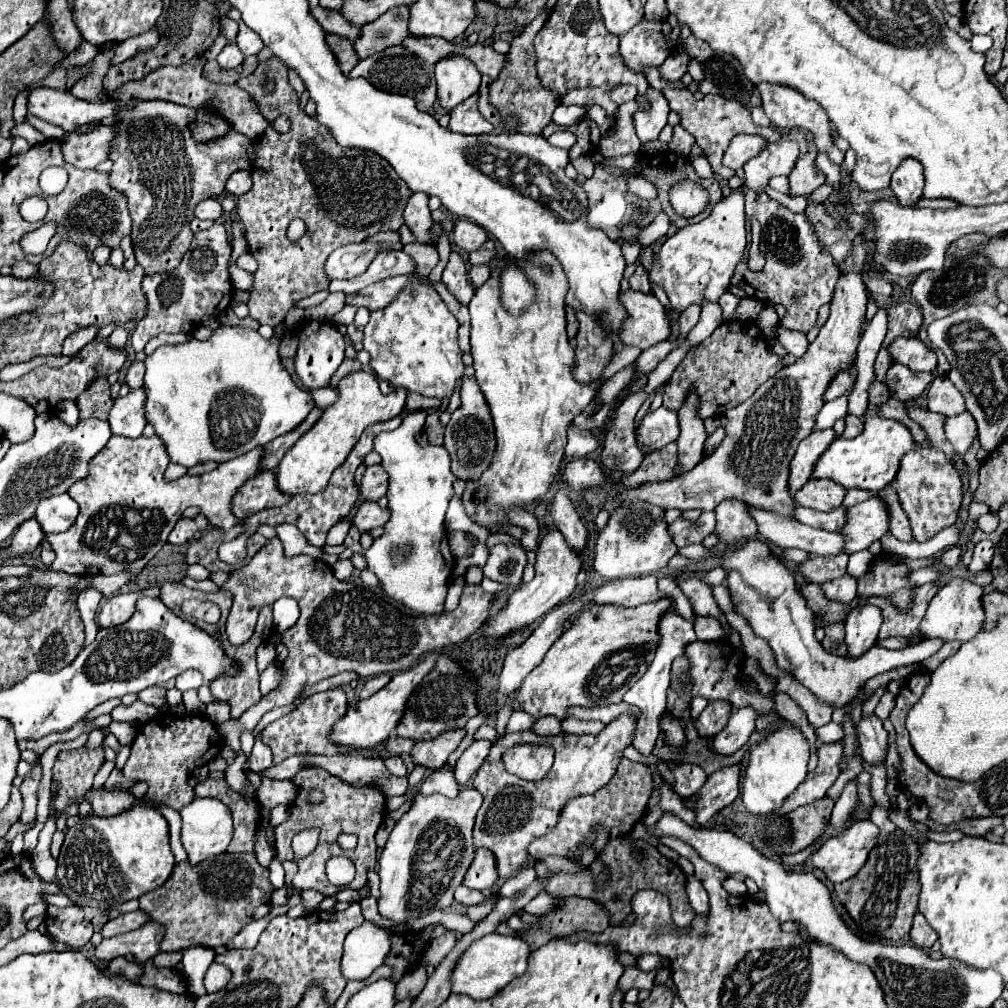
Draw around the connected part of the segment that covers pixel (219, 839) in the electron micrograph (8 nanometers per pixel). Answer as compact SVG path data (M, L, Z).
M195 797L183 811L183 829L181 829L181 841L183 847L189 855L189 863L199 863L203 859L211 859L219 853L223 853L227 849L227 845L231 843L233 837L233 819L231 819L231 811L225 803L221 803L219 799L211 799L211 797Z

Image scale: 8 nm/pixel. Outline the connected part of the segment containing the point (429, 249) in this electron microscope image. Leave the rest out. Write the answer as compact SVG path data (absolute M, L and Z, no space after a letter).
M409 243L403 245L403 251L413 257L413 261L417 263L417 273L423 277L423 273L431 273L431 263L439 261L437 249L433 245L421 245L421 243Z

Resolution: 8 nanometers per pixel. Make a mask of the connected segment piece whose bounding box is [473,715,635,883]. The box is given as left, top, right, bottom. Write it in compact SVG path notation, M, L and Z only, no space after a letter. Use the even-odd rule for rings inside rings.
M621 715L597 735L537 735L535 731L527 729L519 733L507 733L497 743L493 743L491 753L473 777L473 787L483 795L483 807L477 813L473 839L477 847L489 847L491 851L495 851L501 883L517 875L525 867L529 859L529 843L555 829L559 815L563 807L571 801L571 797L595 793L609 783L623 757L623 749L631 743L633 731L635 719L631 715ZM517 743L545 743L555 747L555 763L547 777L543 777L541 781L525 781L505 771L501 755Z

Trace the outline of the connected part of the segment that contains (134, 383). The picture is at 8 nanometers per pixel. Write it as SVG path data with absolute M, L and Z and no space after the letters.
M133 361L133 365L129 367L127 375L125 375L125 381L131 389L139 389L143 387L143 377L145 377L145 365L143 361Z

